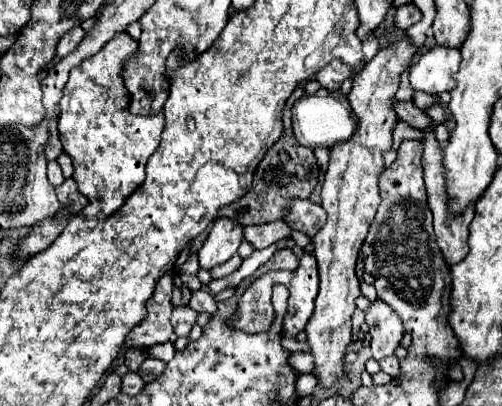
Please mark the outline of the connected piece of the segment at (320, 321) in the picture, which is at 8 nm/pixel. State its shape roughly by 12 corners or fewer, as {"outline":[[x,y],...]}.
{"outline":[[415,46],[381,48],[353,78],[359,120],[331,148],[315,234],[313,376],[345,374],[355,262],[379,198],[391,104]]}

